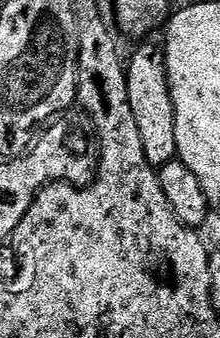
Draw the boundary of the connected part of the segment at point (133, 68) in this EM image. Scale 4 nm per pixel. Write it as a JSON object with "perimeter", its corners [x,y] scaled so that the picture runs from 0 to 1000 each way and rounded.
{"perimeter":[[[655,121],[636,142],[605,157],[600,166],[577,166],[573,207],[582,213],[582,272],[591,275],[591,322],[609,334],[609,358],[627,358],[627,396],[645,402],[645,441],[664,453],[664,476],[682,476],[682,488],[714,500],[750,494],[759,482],[786,479],[805,467],[800,444],[809,441],[809,405],[800,402],[800,349],[791,346],[791,299],[782,296],[782,266],[764,249],[764,207],[755,204],[755,180],[745,178],[745,142],[714,133],[709,139],[691,121]]]}

